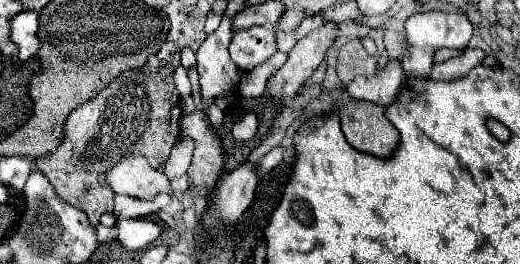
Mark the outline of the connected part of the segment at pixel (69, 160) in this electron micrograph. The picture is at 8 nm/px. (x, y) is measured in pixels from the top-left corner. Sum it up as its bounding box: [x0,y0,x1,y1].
[35,53,179,227]

